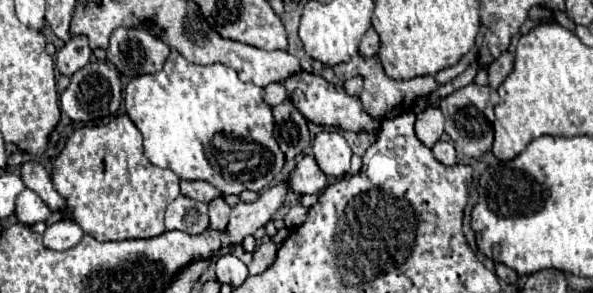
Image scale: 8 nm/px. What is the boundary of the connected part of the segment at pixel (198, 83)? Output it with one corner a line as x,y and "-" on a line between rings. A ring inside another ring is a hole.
172,50
160,72
132,78
124,92
126,112
144,138
144,154
154,166
168,168
182,180
210,182
222,194
240,194
242,190
260,192
274,182
286,162
274,138
272,106
264,100
264,88
242,82
238,74
224,64
200,66
-
218,134
222,136
222,144
212,144

